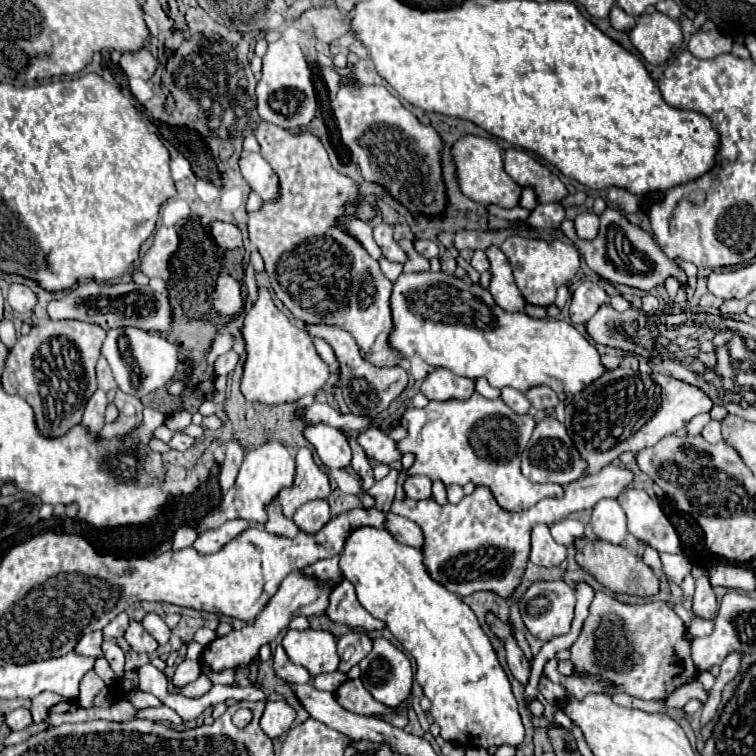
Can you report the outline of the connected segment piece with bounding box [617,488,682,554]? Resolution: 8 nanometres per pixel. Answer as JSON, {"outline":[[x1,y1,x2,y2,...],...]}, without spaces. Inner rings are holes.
{"outline":[[629,488,623,494,619,494,617,502,627,514,629,534,653,546,659,552,681,552,682,543,675,528,663,514,659,502,653,500,645,490]]}

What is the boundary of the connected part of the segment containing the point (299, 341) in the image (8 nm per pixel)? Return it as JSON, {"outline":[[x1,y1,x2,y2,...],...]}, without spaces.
{"outline":[[267,288,259,290,259,300,245,316,243,336,247,344,247,362,241,380,241,392,251,402,285,404,303,396,317,396,329,380,329,368,313,348,311,336,291,324,291,320,273,304]]}

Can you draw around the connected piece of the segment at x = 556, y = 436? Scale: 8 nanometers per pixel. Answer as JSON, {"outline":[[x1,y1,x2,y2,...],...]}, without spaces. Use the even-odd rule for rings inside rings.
{"outline":[[553,416,543,418,535,426,535,432,533,432,525,452,523,452,523,464,521,464,523,474,535,484,537,482,539,484,551,482,551,484,565,486,565,484,571,484,571,482,583,478,585,476,585,468,587,468,587,462,583,462,583,458,579,458,579,452,575,450,575,444,573,444,571,436,567,434,565,426]]}

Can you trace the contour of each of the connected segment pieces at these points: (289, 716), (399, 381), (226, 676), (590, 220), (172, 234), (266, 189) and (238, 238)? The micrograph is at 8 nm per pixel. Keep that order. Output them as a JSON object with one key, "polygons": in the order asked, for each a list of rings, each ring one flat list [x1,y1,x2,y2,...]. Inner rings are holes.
{"polygons":[[[277,700,277,702,267,702,265,714,261,718,261,728,269,738,277,738,285,732,289,732,293,720,295,720,295,710,285,702,285,700]],[[321,324,319,326,307,326,307,330,313,336,319,336,319,338,327,340,331,344,331,348,335,350,335,356,337,356,339,366,341,366,341,378,339,378,341,380,341,390,343,390,343,398,345,398,351,414,375,418,377,414,387,410,391,406,391,402,407,388,407,372,401,366,379,368,379,366,369,364,359,354,357,342,347,330,337,328,337,326,321,326]],[[201,664,201,672,213,682,213,684,233,684,235,682,235,674,231,670,223,670,223,672,213,672,209,670,205,664]],[[579,214,575,218,575,228,577,228,577,236,583,238,583,240,591,240,595,238,597,230,599,230,599,218,595,214]],[[185,220,177,222,175,226,159,226,151,250,141,258,141,272,149,278,163,278,171,276,169,264,171,258,177,254,179,248,179,230,185,226]],[[247,154,239,160,241,174,265,202,277,202,279,200,279,178,275,170,267,164,267,160,261,154]],[[215,220,211,224,211,238,215,240,215,244,221,250,233,250,233,248,241,248,243,246,241,230,235,224,229,224,229,222]]]}

